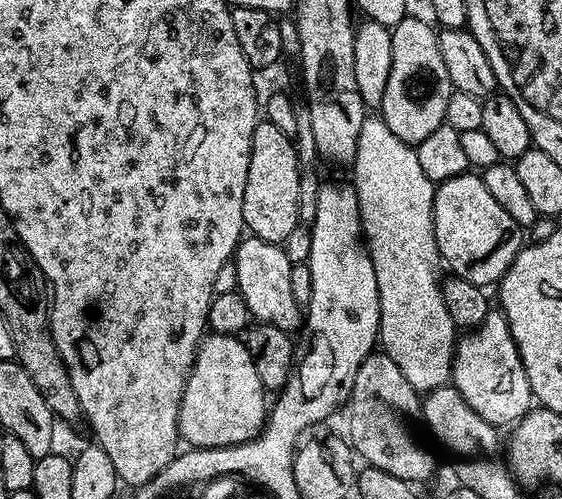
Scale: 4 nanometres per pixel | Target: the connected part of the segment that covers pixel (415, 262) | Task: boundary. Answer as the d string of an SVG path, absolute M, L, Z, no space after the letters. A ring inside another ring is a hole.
M367 118L359 130L359 150L351 165L351 183L357 190L361 230L367 241L369 257L375 266L375 278L379 290L381 307L381 331L379 344L386 354L405 374L418 394L434 392L436 388L446 387L453 375L453 349L459 339L458 329L451 314L447 314L447 302L443 298L442 281L437 281L437 264L441 255L435 242L433 229L434 181L423 174L419 166L417 149L403 142L396 134L387 130L387 122L380 118Z

